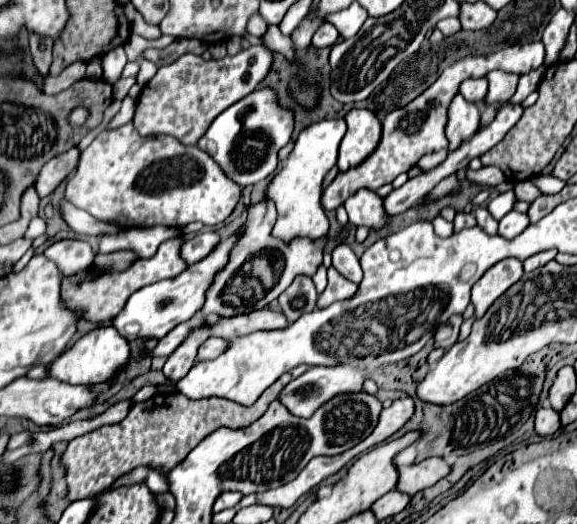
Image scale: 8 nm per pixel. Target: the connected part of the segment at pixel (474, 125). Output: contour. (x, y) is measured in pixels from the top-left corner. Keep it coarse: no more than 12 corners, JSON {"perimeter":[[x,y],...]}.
{"perimeter":[[452,99],[446,137],[456,151],[480,129],[480,107]]}

